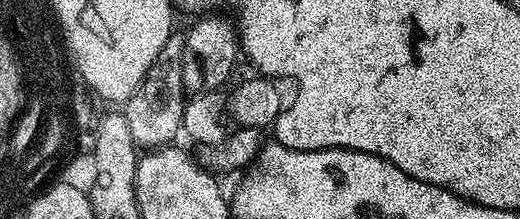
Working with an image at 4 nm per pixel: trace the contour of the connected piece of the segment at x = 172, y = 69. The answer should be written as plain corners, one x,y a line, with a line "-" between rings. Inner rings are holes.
175,29
169,35
158,57
152,62
137,91
123,104
123,114
131,129
131,137
141,149
156,149
170,146
178,134
182,134
183,113
187,95
182,81
182,59
187,31

